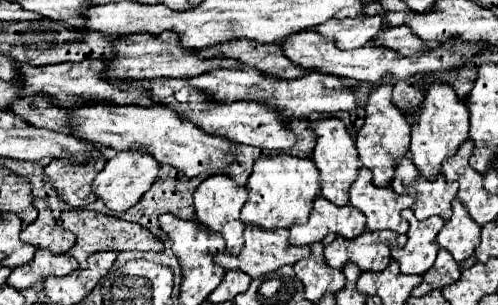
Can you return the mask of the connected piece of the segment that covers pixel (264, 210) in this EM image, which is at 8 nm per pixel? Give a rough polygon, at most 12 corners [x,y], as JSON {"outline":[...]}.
{"outline":[[260,156],[240,220],[264,230],[306,222],[320,192],[310,158]]}

